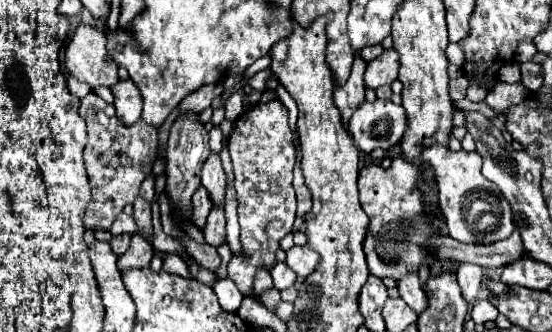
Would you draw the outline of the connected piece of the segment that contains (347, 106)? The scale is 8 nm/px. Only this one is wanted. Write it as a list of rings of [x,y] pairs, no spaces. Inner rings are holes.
[[[356,56],[354,64],[352,64],[352,72],[350,78],[346,80],[346,84],[338,84],[334,82],[334,104],[338,106],[338,110],[342,112],[342,122],[344,126],[348,126],[350,116],[354,114],[354,110],[358,108],[358,104],[362,104],[364,100],[364,68],[366,68],[366,60],[362,56]]]

